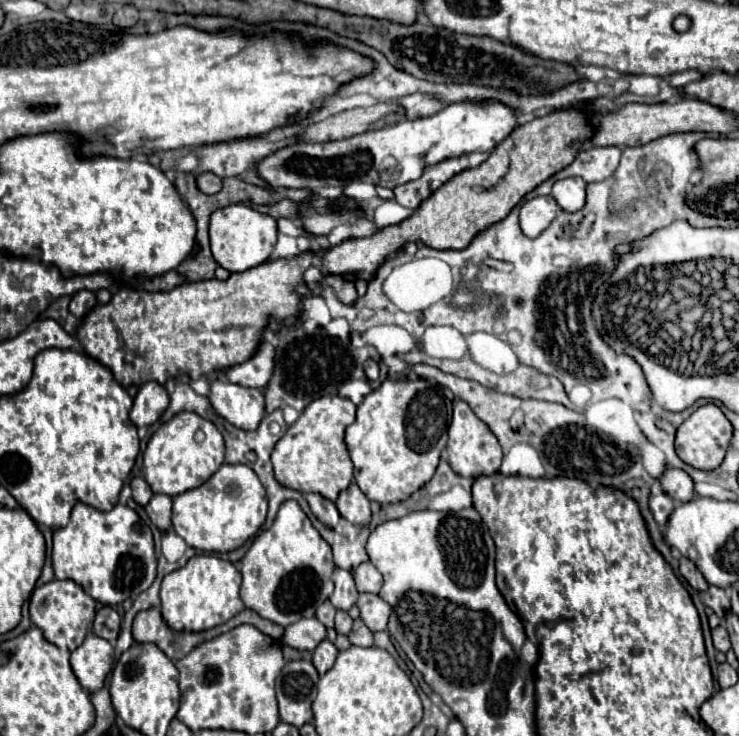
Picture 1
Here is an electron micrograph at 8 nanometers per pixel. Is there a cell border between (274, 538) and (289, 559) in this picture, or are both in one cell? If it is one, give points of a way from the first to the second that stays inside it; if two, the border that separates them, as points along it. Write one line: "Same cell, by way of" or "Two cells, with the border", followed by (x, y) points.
Same cell, by way of (287, 561)

